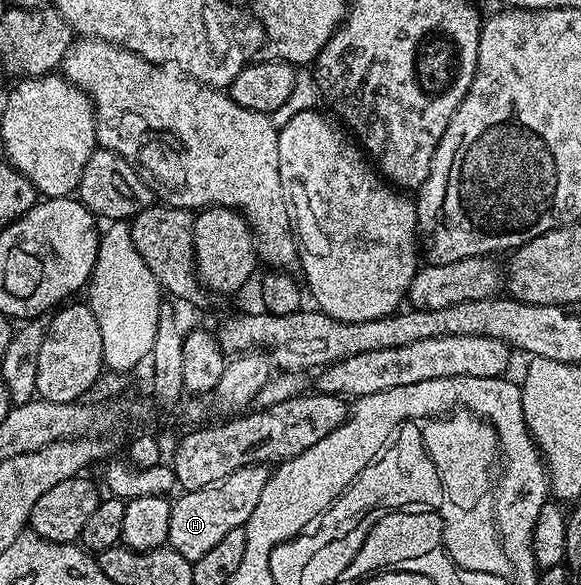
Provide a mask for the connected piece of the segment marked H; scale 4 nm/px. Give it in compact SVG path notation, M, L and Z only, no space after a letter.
M255 463L230 473L230 477L222 477L222 481L214 481L214 485L206 485L206 489L177 494L170 513L167 546L190 560L203 557L212 546L222 541L222 537L226 537L226 533L230 533L230 529L238 529L247 523L262 498L269 474L265 464Z

